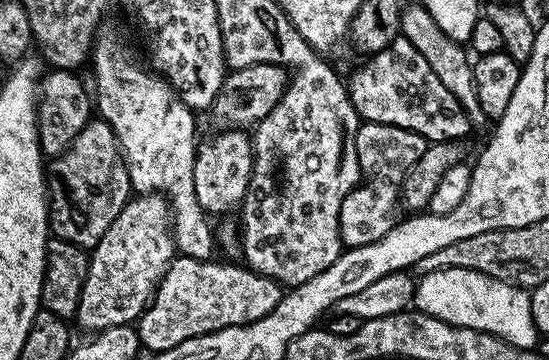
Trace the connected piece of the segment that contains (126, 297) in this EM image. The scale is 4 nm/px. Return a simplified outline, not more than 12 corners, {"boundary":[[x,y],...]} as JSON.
{"boundary":[[134,195],[91,249],[75,323],[140,320],[174,255],[168,200]]}

